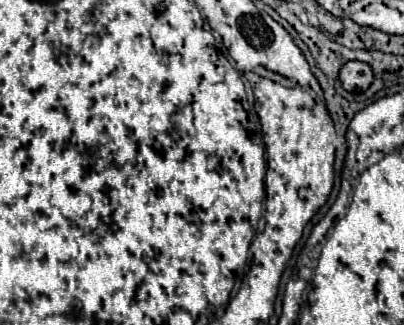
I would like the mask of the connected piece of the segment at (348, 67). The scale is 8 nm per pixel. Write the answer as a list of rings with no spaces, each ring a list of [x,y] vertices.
[[[348,62],[340,70],[340,82],[348,92],[364,92],[372,84],[372,68],[364,62]]]

